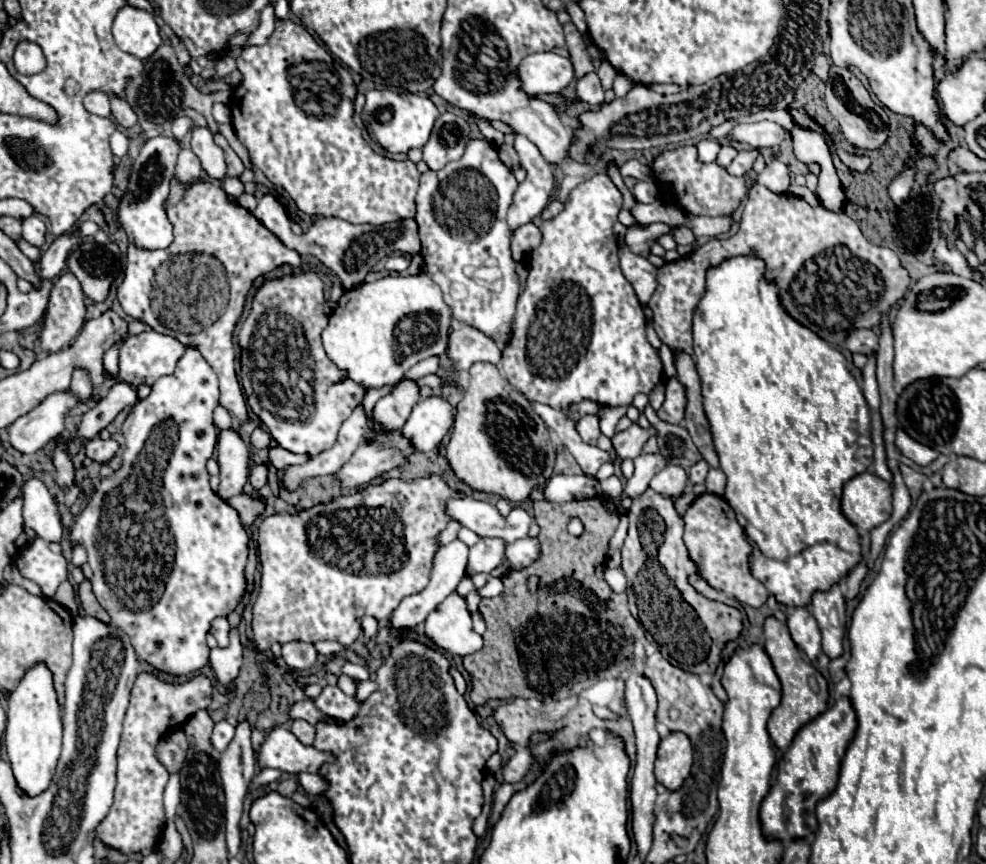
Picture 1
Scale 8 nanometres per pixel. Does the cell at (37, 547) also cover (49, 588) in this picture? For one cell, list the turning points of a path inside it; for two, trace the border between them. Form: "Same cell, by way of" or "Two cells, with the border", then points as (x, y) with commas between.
Same cell, by way of (46, 567)

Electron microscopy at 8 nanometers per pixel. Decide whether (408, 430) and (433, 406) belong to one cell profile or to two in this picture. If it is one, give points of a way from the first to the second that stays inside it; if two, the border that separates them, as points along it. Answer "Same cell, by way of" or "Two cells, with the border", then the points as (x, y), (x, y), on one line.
Same cell, by way of (424, 422)

